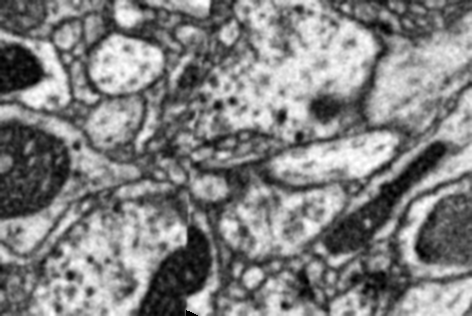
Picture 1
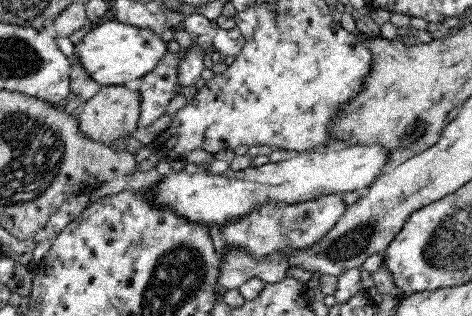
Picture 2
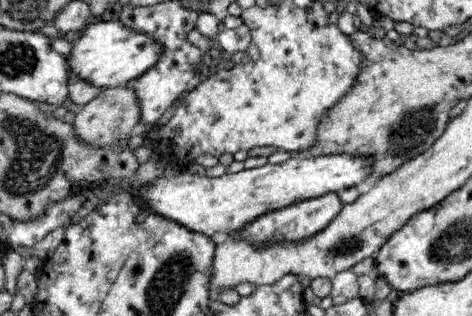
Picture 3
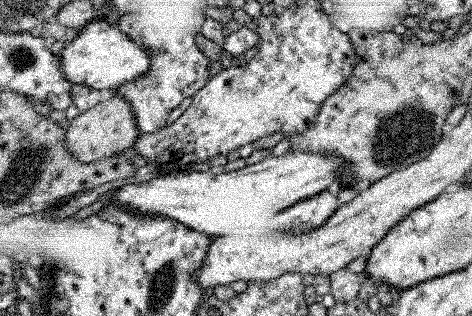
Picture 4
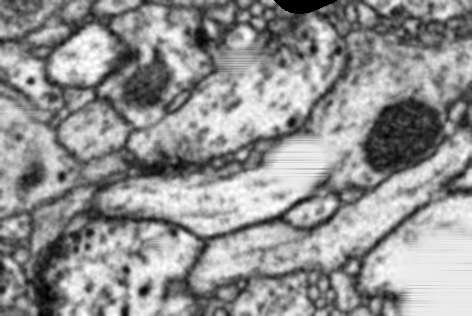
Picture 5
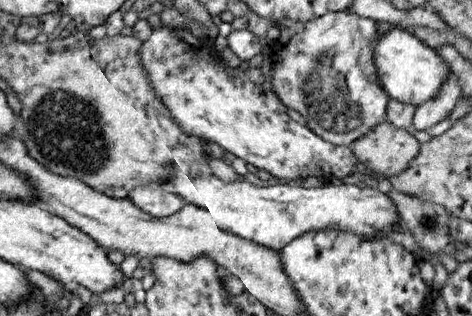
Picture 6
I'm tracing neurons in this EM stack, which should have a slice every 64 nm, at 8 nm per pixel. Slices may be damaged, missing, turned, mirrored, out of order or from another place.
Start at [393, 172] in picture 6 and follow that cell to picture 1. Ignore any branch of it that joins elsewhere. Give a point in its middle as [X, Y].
[112, 124]

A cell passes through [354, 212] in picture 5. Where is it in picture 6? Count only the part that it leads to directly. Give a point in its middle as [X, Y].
[188, 234]

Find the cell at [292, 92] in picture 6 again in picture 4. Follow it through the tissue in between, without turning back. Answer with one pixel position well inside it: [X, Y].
[180, 70]

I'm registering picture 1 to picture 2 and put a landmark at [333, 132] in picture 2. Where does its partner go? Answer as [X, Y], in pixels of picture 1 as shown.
[333, 121]

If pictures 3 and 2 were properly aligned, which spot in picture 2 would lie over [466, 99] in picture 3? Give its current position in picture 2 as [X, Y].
[464, 103]

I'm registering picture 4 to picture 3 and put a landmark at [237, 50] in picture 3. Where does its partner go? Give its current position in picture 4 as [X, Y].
[239, 53]

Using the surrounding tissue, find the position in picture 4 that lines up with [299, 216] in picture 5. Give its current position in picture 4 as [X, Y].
[295, 216]

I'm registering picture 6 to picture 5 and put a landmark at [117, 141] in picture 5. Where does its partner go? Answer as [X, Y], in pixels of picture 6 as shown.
[360, 153]

